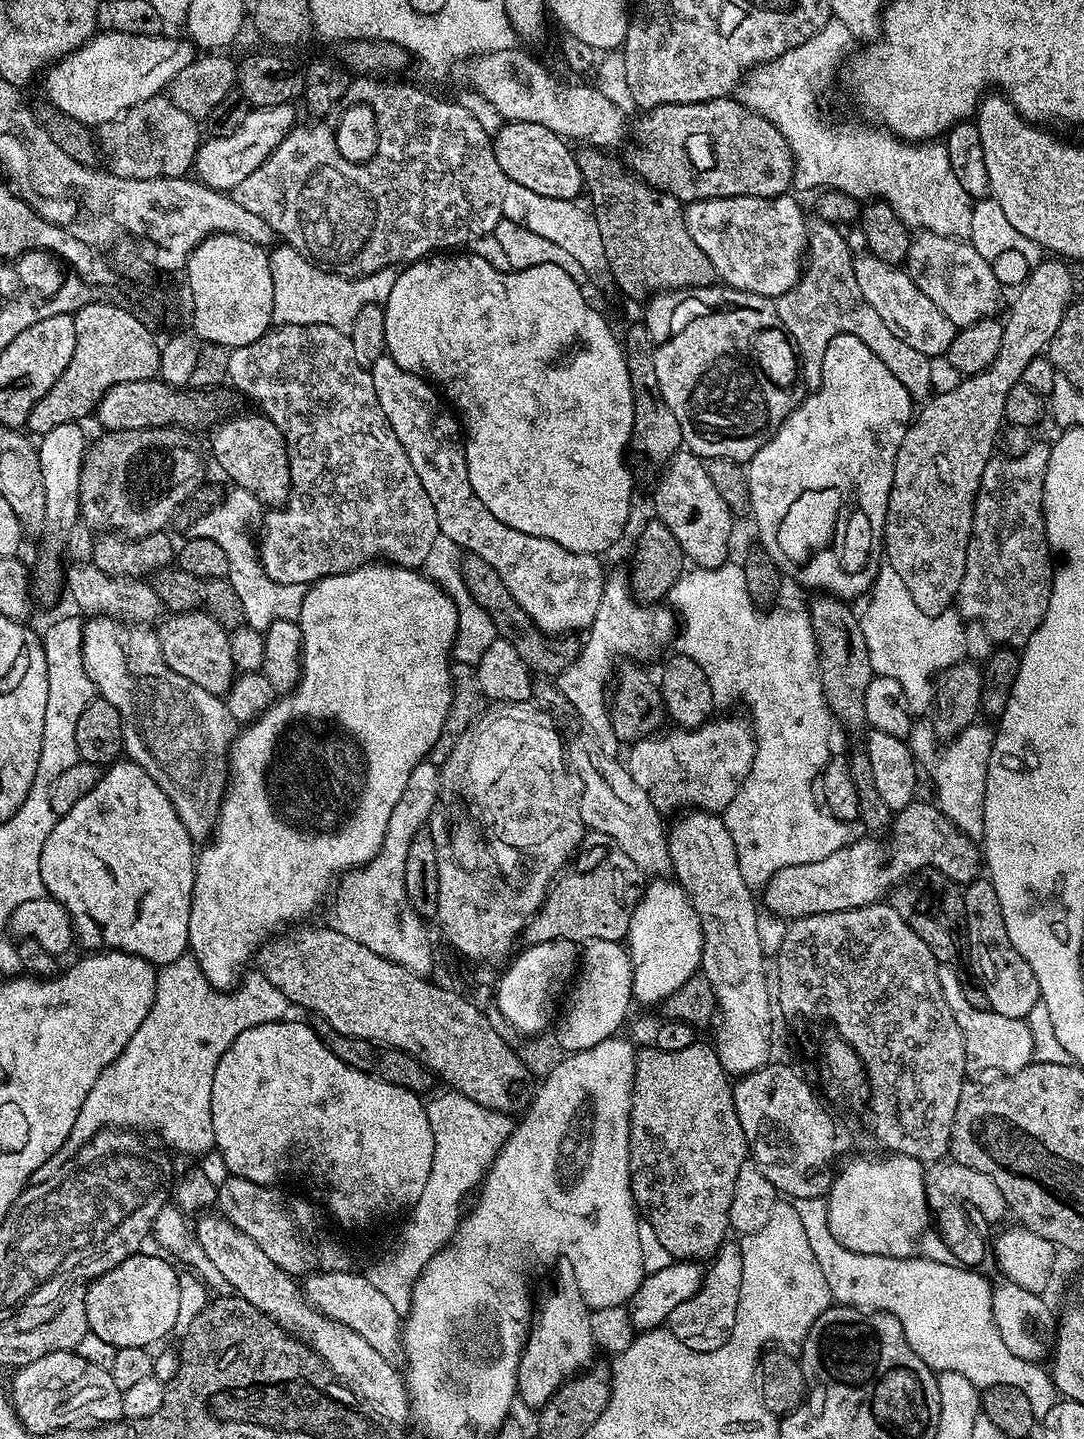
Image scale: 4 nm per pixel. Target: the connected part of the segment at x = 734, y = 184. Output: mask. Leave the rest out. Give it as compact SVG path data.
M723 96L717 100L707 100L697 104L667 104L666 106L647 109L641 116L644 117L636 124L636 149L632 152L631 171L650 186L654 186L663 192L669 192L676 200L691 202L693 200L734 198L742 195L772 199L775 196L785 195L792 188L794 161L786 138L782 138L782 130L778 130L778 126L774 126L772 120L762 118L762 114L758 114L754 110L750 110L746 105L741 104L739 99Z

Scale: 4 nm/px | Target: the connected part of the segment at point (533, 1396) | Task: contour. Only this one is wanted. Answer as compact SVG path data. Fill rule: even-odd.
M571 1279L564 1280L544 1301L539 1301L534 1312L534 1319L528 1329L528 1341L524 1344L524 1352L518 1362L516 1371L516 1390L519 1403L528 1408L539 1410L562 1385L584 1371L593 1363L592 1351L597 1351L594 1334L591 1333L591 1311L588 1303L582 1298L579 1288Z

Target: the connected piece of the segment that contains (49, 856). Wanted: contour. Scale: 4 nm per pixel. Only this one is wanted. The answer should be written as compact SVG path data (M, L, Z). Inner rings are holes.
M121 758L107 765L106 771L94 786L94 790L90 790L90 794L86 794L86 798L74 802L72 809L65 816L59 817L54 830L50 830L50 838L46 838L46 846L42 846L44 890L68 912L68 917L72 920L75 939L78 944L84 947L84 950L134 952L154 966L166 965L189 951L190 902L194 890L194 874L196 873L198 855L197 849L195 847L192 849L192 847L194 847L193 838L186 830L186 826L182 826L182 818L178 818L174 806L170 806L170 798L166 798L166 794L162 794L162 786L158 786L158 782L154 782L154 778L150 778L150 774L146 774L146 770L142 770L142 766L138 766L133 760Z

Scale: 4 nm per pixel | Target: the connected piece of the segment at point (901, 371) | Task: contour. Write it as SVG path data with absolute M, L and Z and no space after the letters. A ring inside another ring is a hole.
M817 219L815 223L808 229L806 263L803 265L800 279L794 287L775 297L774 300L780 325L788 333L798 353L798 364L802 369L803 379L805 376L812 382L819 381L822 358L826 354L826 346L830 346L830 338L834 338L838 334L854 334L854 338L862 338L862 342L866 342L866 346L870 346L870 350L874 350L874 354L878 354L878 358L882 358L886 370L890 370L890 374L894 374L894 378L898 378L898 382L902 382L902 386L906 386L913 401L927 401L932 392L931 368L933 361L926 354L914 350L914 346L910 346L910 342L902 342L902 338L898 338L898 334L894 334L894 330L890 330L890 326L886 326L886 322L882 322L882 318L878 318L878 310L874 310L874 306L870 306L870 302L866 302L866 298L862 298L858 278L854 278L854 255L847 248L845 233L837 225L828 224L825 220Z

